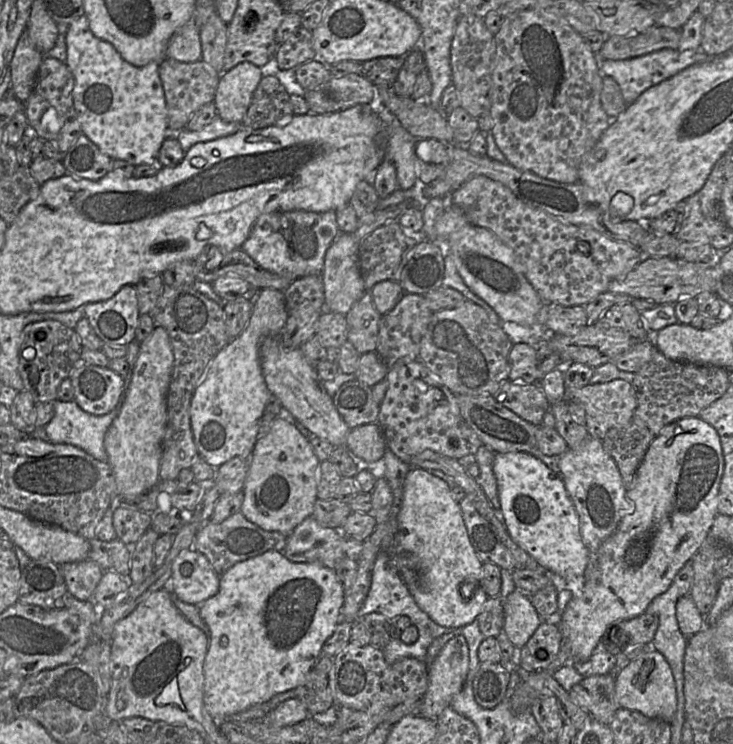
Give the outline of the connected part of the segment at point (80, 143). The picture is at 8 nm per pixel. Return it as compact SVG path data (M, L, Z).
M84 134L63 156L67 174L89 180L99 180L112 171L113 160L103 154Z

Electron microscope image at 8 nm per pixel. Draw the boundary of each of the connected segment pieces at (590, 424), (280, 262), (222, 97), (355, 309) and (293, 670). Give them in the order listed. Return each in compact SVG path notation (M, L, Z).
M614 379L606 383L587 384L582 388L565 389L565 400L583 406L586 412L585 427L590 437L603 440L607 432L627 424L634 416L637 406L636 391L632 383Z
M277 211L264 214L257 220L240 249L263 270L282 277L299 279L321 275L325 254L340 233L335 211Z
M241 62L222 72L213 100L217 116L226 122L242 123L264 73L265 70L251 62Z
M366 292L345 314L348 341L360 354L376 351L381 316L374 306L370 292Z
M269 550L258 556L240 561L220 575L219 591L200 605L199 612L202 620L210 631L210 641L204 659L204 688L203 703L205 710L211 715L218 727L227 717L244 711L252 706L269 701L277 694L294 690L302 685L309 672L321 656L321 649L327 639L333 634L336 625L341 620L341 608L344 604L345 590L337 577L335 570L320 563L292 562L282 552Z

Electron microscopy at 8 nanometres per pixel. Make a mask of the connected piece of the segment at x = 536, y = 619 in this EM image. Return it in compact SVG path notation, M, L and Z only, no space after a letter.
M515 589L503 603L503 631L516 648L526 645L541 624L541 618L530 597Z

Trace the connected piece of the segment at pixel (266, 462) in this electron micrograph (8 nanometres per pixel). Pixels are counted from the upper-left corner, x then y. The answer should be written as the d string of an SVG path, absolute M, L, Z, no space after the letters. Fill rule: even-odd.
M282 417L274 419L269 432L256 441L249 458L249 468L244 483L244 500L241 513L247 520L266 531L277 531L288 537L303 520L312 516L317 497L317 469L320 460L309 439L294 424Z

